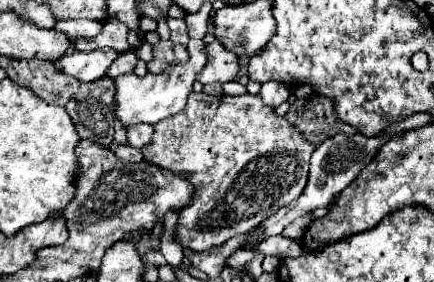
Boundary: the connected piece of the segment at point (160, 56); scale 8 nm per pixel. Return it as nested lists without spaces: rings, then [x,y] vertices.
[[[158,40],[152,46],[152,60],[148,62],[148,72],[158,74],[172,62],[186,62],[188,50],[184,44],[176,44],[172,40]]]

